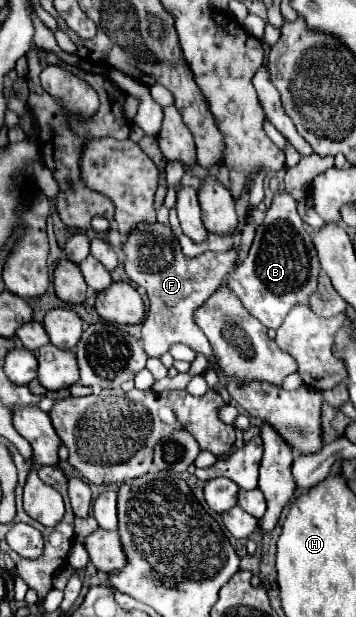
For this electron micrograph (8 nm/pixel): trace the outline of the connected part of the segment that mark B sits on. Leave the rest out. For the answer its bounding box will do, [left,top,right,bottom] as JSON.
[228,190,320,330]

